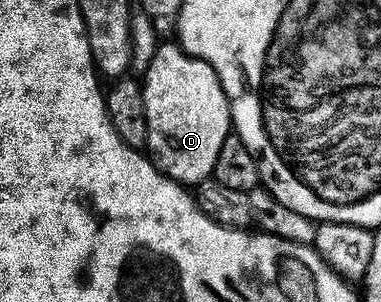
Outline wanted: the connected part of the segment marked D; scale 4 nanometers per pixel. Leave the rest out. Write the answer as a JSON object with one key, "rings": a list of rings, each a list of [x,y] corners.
{"rings":[[[162,42],[157,45],[155,54],[144,71],[144,78],[146,80],[141,81],[141,86],[148,122],[146,148],[154,163],[165,176],[170,176],[183,186],[197,186],[202,181],[211,179],[216,166],[216,154],[220,154],[224,138],[232,132],[230,103],[226,100],[218,75],[208,62],[186,52],[177,43]]]}

